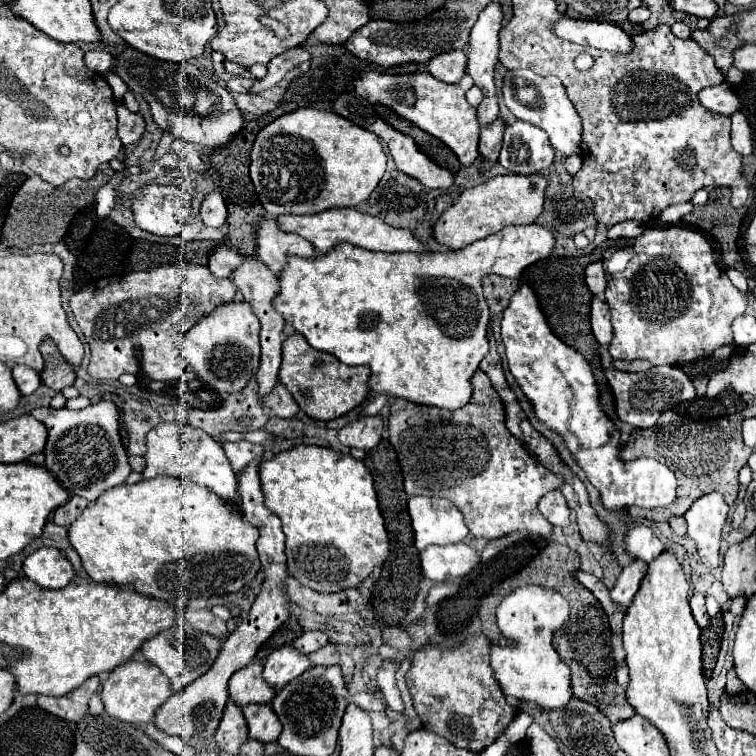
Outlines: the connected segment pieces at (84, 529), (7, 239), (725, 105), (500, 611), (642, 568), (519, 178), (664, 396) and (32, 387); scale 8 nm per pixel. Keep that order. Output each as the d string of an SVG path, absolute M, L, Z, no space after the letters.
M171 475L155 477L151 481L145 479L145 481L139 481L135 485L119 485L115 489L109 489L109 491L101 493L99 499L95 503L87 505L87 509L69 527L69 541L71 541L73 549L79 553L83 569L87 571L87 575L91 579L95 579L99 583L111 583L111 585L133 585L133 589L137 593L153 597L153 599L163 599L163 601L185 601L185 599L189 601L189 599L197 599L197 597L213 597L213 595L225 595L225 593L241 591L261 571L259 553L255 549L255 541L257 539L259 539L257 527L253 527L249 521L245 521L241 517L241 511L239 511L237 503L229 503L227 499L219 497L217 493L209 491L203 485L197 485L193 481L185 481L181 477L171 477Z
M105 167L105 169L99 169L93 179L87 179L87 181L69 179L59 187L43 183L43 179L39 179L37 175L25 179L9 203L7 219L1 229L1 243L11 249L29 249L33 245L61 241L75 213L93 203L95 193L99 191L101 185L105 185L111 179L111 175L113 175L113 169Z
M721 83L717 87L705 87L699 91L699 101L705 109L719 113L719 115L731 115L739 111L739 99L731 91L729 83Z
M523 585L523 587L515 589L511 595L507 595L501 601L501 605L497 607L497 625L499 625L501 635L505 639L513 641L515 645L499 645L499 643L493 643L491 649L489 649L489 657L491 657L493 675L495 675L499 687L501 687L501 691L505 695L517 697L521 701L537 703L543 709L561 709L573 697L571 679L569 679L571 677L571 671L559 659L559 655L555 653L555 649L551 645L553 631L567 621L567 615L569 615L569 605L567 603L557 603L557 591L545 589L541 585Z
M635 559L633 563L629 563L623 569L623 573L619 575L615 587L611 589L611 599L615 603L627 607L633 601L635 593L639 591L639 585L643 581L643 575L647 573L647 567L649 567L649 563L645 563L643 559Z
M499 175L491 177L489 181L465 189L459 199L441 215L441 219L435 225L435 239L437 243L449 247L449 249L463 249L479 239L485 239L497 231L501 231L507 225L527 225L535 223L537 217L543 211L545 201L545 189L549 185L549 179L543 175Z
M651 367L647 373L623 373L617 369L607 369L605 377L615 397L617 417L629 425L635 425L637 429L653 427L663 411L669 411L681 401L695 397L691 379L679 367Z
M15 365L13 367L13 379L21 391L21 395L31 395L41 385L41 377L37 371L29 369L27 365Z

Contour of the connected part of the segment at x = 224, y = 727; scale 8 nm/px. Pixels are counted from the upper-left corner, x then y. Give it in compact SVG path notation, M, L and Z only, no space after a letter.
M231 699L225 705L223 717L219 721L219 727L213 739L215 739L217 751L225 751L231 755L237 755L239 747L247 741L247 727L245 727L243 711Z

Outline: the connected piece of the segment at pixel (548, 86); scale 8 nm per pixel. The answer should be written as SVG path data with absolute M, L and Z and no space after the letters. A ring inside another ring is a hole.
M517 69L503 77L503 101L517 119L533 123L533 125L541 127L543 131L547 131L553 149L561 151L563 155L581 151L581 147L579 147L581 145L581 119L579 119L573 103L569 101L565 87L561 85L561 81L557 77L541 77L541 75L533 73L531 69ZM523 87L531 89L529 99L523 97Z

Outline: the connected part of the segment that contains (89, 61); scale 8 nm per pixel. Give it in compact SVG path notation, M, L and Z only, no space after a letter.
M89 51L85 53L85 65L91 69L91 71L97 71L97 73L105 73L111 69L113 65L113 55L109 55L107 51Z

